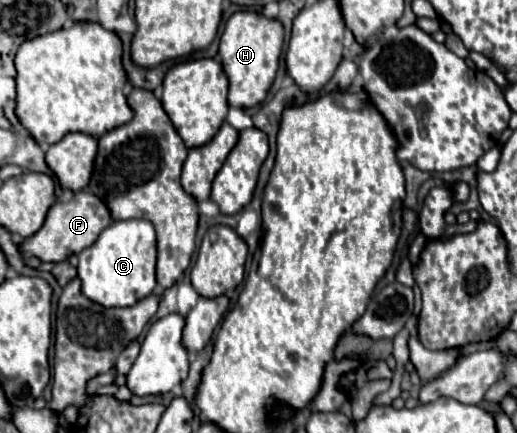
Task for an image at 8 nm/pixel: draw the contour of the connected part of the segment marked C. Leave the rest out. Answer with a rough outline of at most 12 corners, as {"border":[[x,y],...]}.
{"border":[[147,219],[113,221],[79,253],[85,297],[129,307],[157,287]]}

